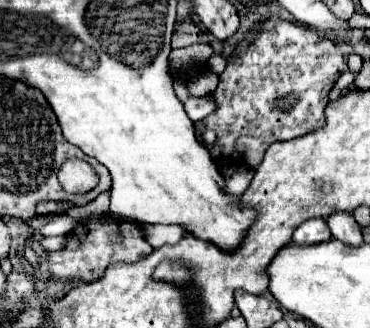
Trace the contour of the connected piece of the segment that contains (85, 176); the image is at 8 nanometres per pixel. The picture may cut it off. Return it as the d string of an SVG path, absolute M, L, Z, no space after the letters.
M66 159L58 170L58 180L68 193L86 193L98 185L98 173L82 159Z

